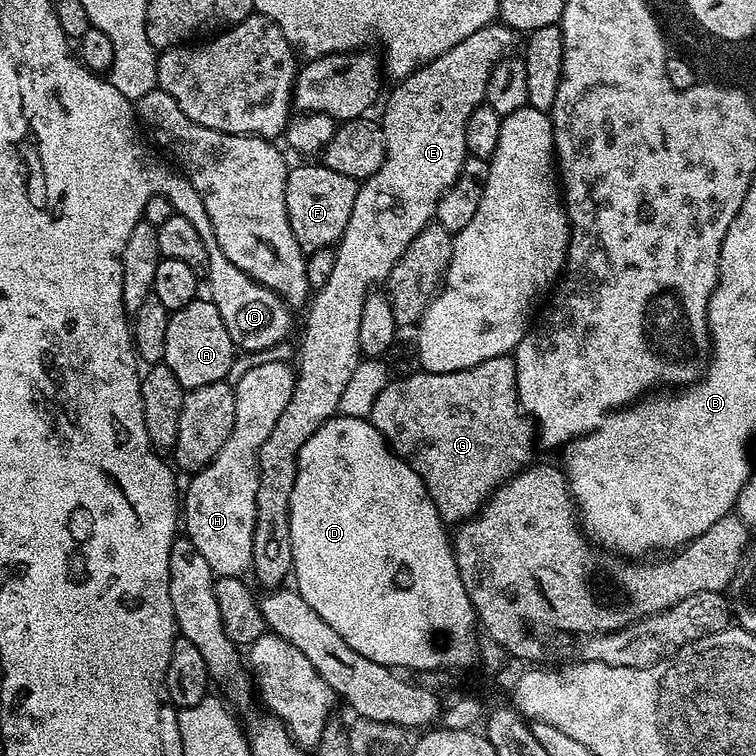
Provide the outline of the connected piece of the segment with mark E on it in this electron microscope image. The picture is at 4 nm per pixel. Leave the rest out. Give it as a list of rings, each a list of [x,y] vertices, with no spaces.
[[[493,22],[482,30],[474,30],[470,38],[458,42],[458,46],[446,50],[446,54],[434,58],[430,63],[419,65],[415,72],[399,81],[384,104],[384,117],[378,120],[386,142],[384,161],[369,180],[359,185],[354,210],[350,210],[350,222],[346,222],[346,230],[334,248],[334,270],[326,286],[315,289],[307,305],[308,317],[304,320],[304,333],[300,336],[300,368],[298,364],[294,372],[296,386],[282,414],[278,414],[270,436],[266,442],[262,442],[258,458],[258,496],[250,569],[251,575],[256,575],[257,582],[261,584],[261,589],[275,590],[287,581],[284,579],[292,576],[290,494],[294,490],[296,455],[302,450],[306,438],[310,438],[310,434],[314,434],[322,422],[339,413],[342,390],[346,390],[350,374],[354,374],[361,362],[358,330],[362,322],[362,306],[370,295],[368,287],[371,284],[383,285],[392,273],[392,266],[408,251],[412,239],[424,227],[433,223],[438,202],[443,198],[445,190],[458,178],[464,161],[470,155],[466,146],[468,116],[479,104],[485,103],[492,67],[511,53],[508,51],[515,40],[518,40],[517,33],[503,22]]]

